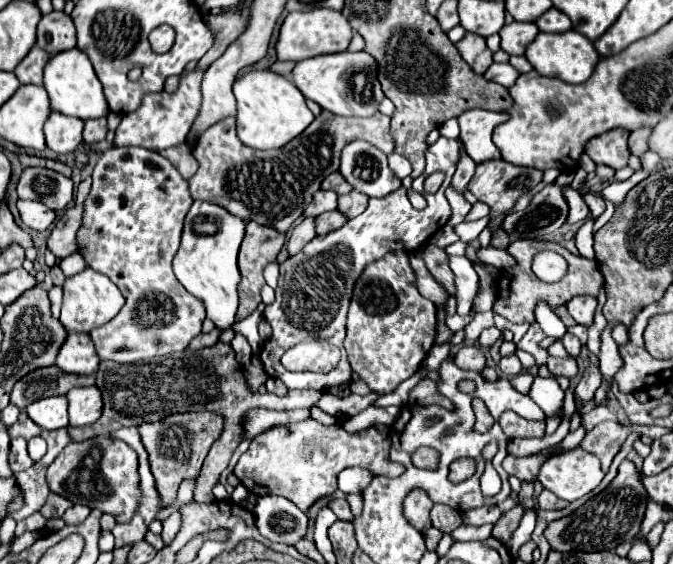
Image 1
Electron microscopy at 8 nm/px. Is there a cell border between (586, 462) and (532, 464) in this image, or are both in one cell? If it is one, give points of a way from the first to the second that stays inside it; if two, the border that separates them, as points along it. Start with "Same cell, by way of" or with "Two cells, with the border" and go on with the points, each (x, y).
Two cells, with the border (537, 480), (538, 475), (540, 474), (540, 469), (544, 466), (544, 463), (550, 457), (562, 454), (565, 451)

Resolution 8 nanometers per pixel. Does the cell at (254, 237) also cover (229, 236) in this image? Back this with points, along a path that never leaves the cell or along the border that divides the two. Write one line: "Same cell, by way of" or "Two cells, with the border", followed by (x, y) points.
Two cells, with the border (236, 316), (239, 307), (237, 288), (242, 280), (238, 267), (238, 253), (240, 245), (244, 240), (247, 224)

